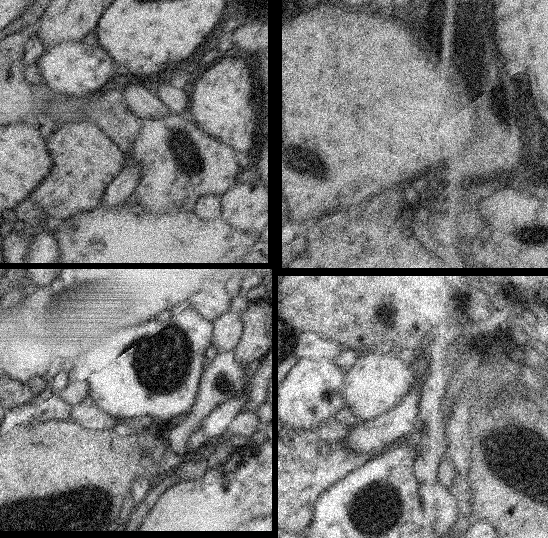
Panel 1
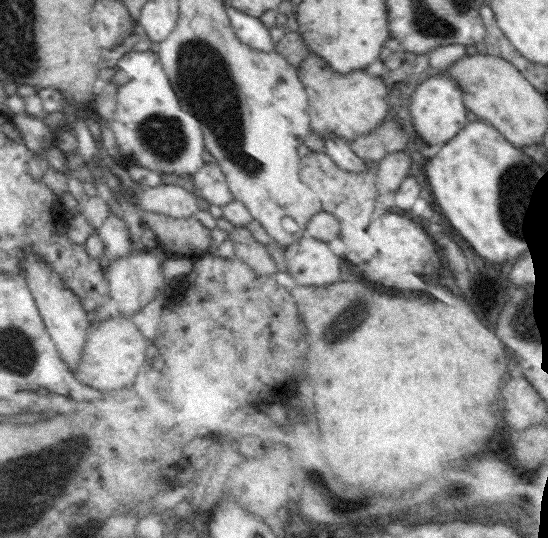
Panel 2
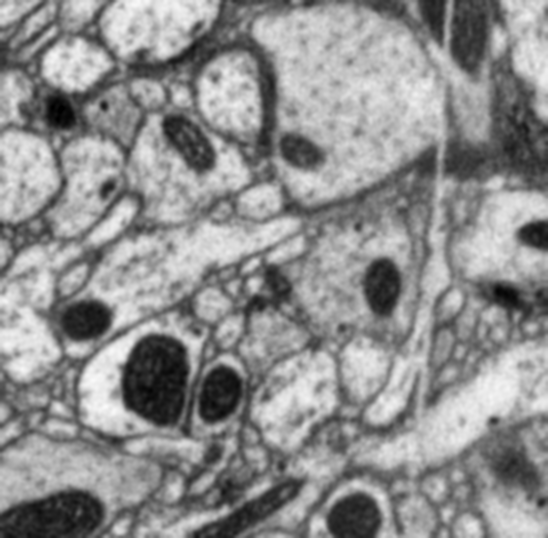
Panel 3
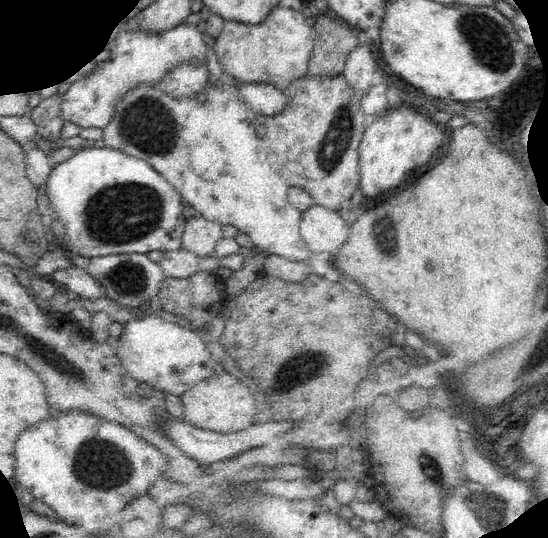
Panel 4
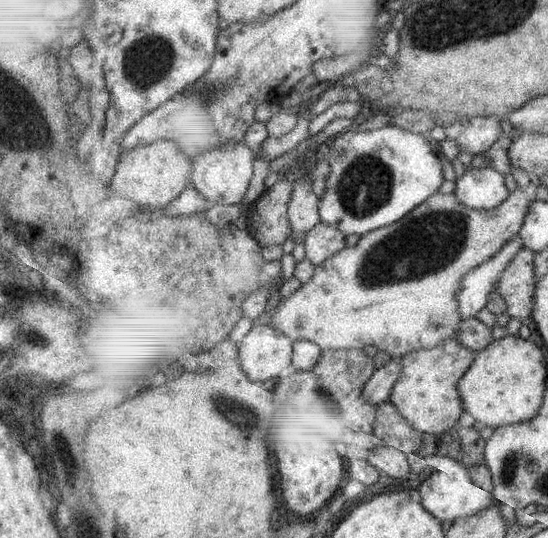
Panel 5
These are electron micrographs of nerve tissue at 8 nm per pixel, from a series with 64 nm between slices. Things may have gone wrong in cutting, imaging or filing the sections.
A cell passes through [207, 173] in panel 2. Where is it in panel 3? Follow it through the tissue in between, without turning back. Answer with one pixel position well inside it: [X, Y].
[208, 304]

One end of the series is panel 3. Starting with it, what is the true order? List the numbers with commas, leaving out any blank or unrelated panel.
3, 4, 1, 5, 2

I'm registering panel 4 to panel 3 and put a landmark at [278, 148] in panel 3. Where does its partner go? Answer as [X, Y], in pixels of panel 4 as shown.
[376, 211]

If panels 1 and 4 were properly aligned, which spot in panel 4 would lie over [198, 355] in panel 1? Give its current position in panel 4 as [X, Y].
[140, 243]

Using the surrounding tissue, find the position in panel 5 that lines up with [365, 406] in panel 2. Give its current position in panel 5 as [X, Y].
[153, 439]

